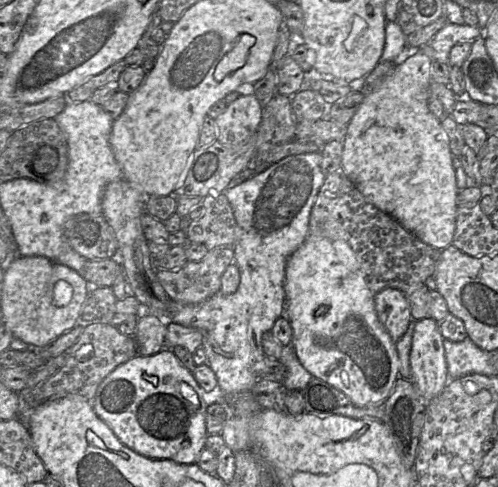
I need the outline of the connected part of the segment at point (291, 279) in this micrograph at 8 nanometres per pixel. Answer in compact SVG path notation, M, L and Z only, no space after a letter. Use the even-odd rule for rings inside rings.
M308 236L288 259L284 289L284 316L293 330L291 344L305 369L345 393L358 406L385 402L400 377L400 359L396 342L378 318L375 294L367 286L360 262L351 247L342 240Z

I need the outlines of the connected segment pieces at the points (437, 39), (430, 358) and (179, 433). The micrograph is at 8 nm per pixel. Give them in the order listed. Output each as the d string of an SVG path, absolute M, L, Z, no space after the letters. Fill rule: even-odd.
M448 22L430 41L430 46L433 49L433 60L436 59L449 65L450 50L457 42L474 40L479 36L482 36L482 29L478 26Z
M434 319L415 322L410 350L412 377L409 380L427 401L441 393L450 380L443 341L439 324Z
M170 348L149 356L137 354L116 367L98 386L92 405L117 438L136 453L193 464L208 435L204 390Z

